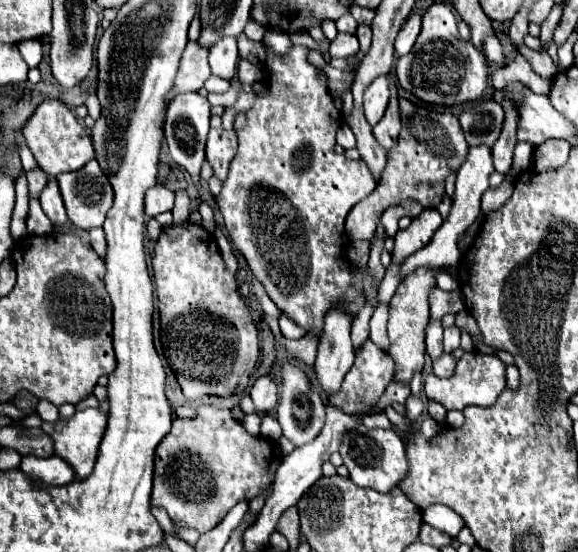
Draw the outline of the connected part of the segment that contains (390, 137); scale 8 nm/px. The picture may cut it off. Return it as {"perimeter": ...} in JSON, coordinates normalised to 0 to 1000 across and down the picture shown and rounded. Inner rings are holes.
{"perimeter":[[[673,136],[676,143],[676,179],[670,190],[670,201],[663,208],[663,216],[645,230],[645,245],[649,252],[673,274],[683,259],[687,259],[687,245],[694,234],[694,208],[690,208],[690,161],[683,154],[683,143]]]}

